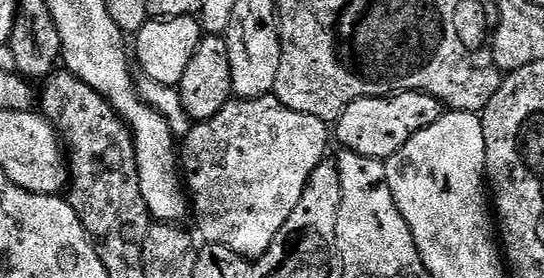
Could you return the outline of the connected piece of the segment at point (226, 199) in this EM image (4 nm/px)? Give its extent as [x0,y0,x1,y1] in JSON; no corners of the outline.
[180,94,332,260]

